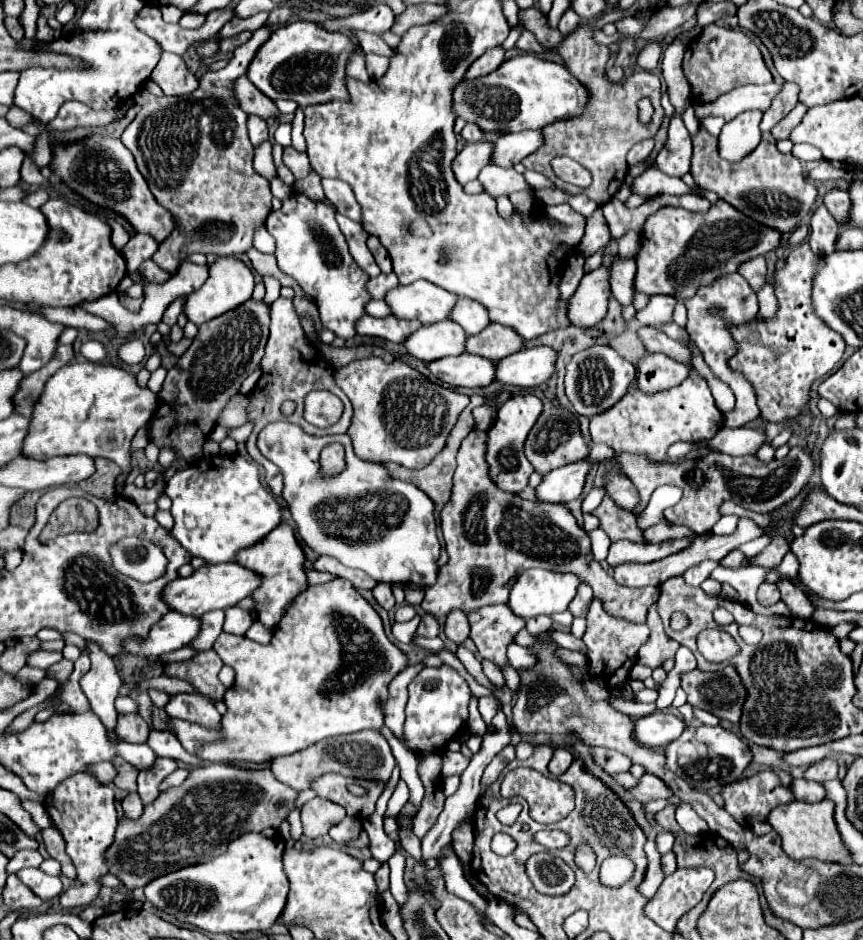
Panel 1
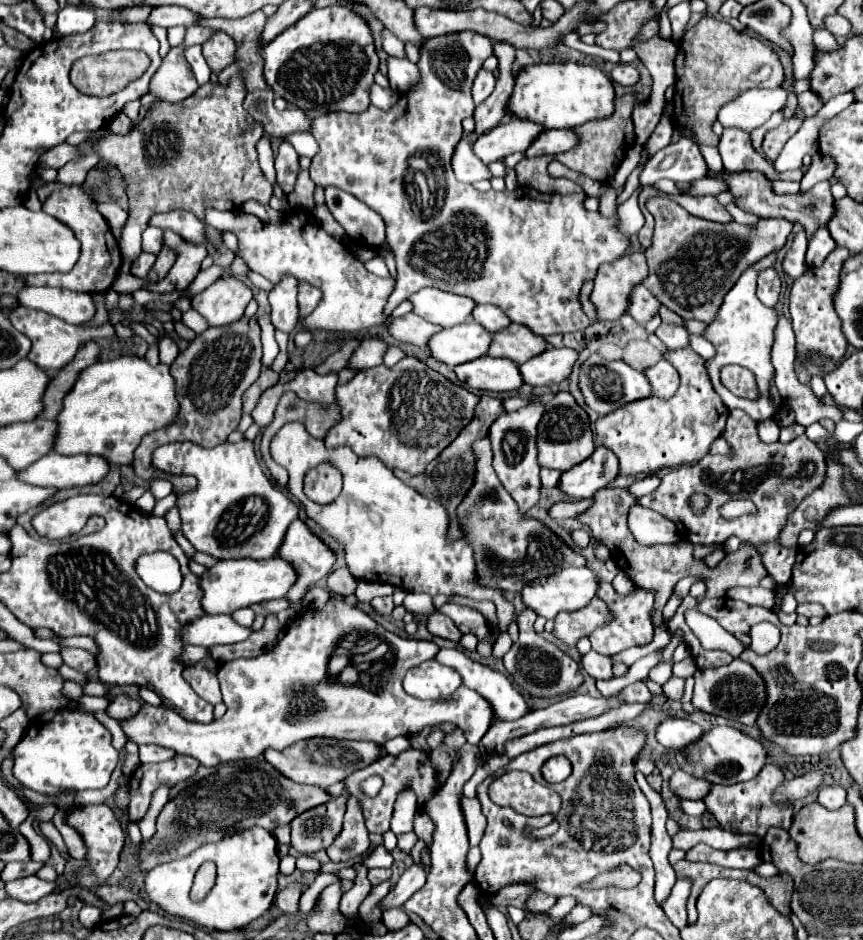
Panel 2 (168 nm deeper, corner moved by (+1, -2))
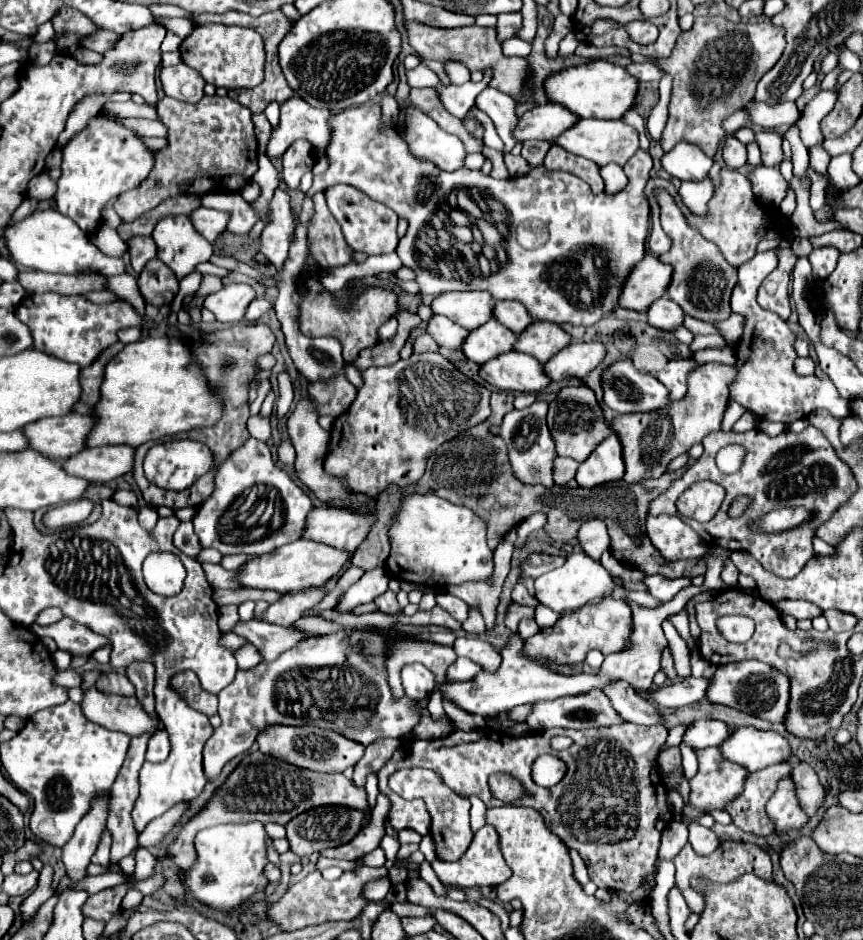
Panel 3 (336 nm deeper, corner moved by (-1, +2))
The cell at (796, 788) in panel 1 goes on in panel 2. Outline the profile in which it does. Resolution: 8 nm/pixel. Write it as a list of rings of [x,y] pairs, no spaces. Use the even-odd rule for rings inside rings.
[[[840,785],[824,787],[824,789],[820,789],[818,803],[824,805],[826,809],[840,809],[846,805],[846,789]]]

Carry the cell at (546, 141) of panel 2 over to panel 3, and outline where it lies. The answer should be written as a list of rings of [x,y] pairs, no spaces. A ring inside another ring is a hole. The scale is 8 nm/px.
[[[580,119],[578,123],[574,123],[574,127],[570,127],[570,131],[564,131],[562,135],[558,135],[558,139],[554,139],[556,145],[564,147],[566,151],[592,159],[594,163],[598,163],[600,167],[604,167],[606,163],[618,163],[620,167],[638,151],[640,141],[638,141],[638,131],[626,123],[618,121],[600,121],[600,119]]]

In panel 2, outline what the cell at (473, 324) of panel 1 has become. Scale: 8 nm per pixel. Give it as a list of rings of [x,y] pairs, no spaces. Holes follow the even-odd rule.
[[[476,305],[476,311],[472,313],[472,319],[478,321],[486,331],[502,331],[504,327],[508,327],[512,321],[508,319],[508,315],[496,307],[496,305]]]

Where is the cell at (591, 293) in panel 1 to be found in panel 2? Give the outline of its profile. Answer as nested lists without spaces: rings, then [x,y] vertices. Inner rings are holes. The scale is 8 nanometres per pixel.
[[[628,253],[624,259],[600,267],[592,291],[592,303],[598,309],[598,317],[604,321],[620,319],[628,311],[632,289],[646,277],[648,265],[644,253]]]

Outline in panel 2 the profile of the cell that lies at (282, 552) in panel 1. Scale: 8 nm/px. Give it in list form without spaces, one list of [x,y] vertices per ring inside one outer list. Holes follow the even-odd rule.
[[[296,519],[288,529],[284,547],[280,547],[278,555],[284,555],[296,567],[296,571],[300,571],[300,579],[286,595],[286,599],[294,601],[296,605],[302,603],[308,585],[318,583],[322,577],[326,577],[336,563],[334,551],[300,519]]]

